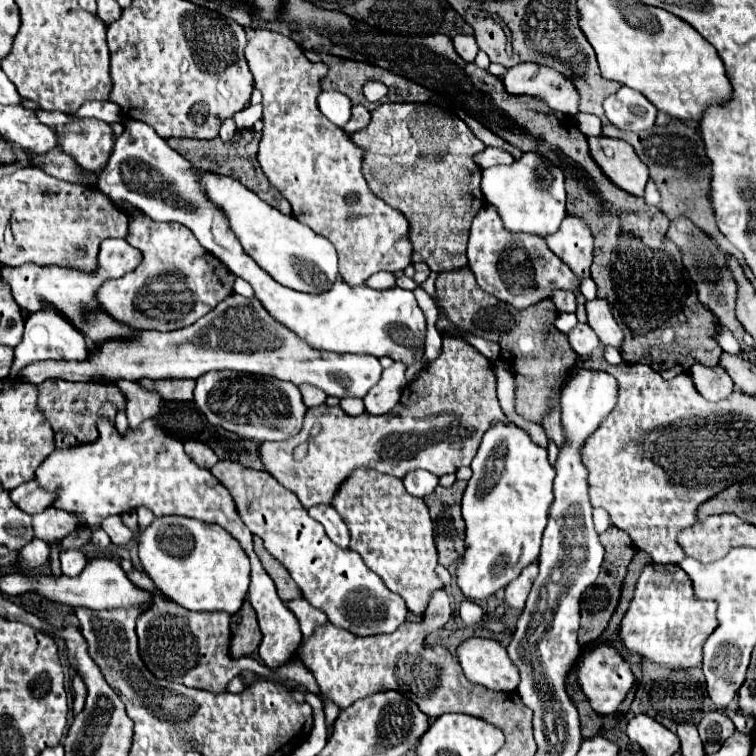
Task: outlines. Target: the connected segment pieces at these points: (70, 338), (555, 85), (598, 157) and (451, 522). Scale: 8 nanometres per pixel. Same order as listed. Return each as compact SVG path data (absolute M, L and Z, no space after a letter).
M45 307L43 311L33 313L33 315L27 317L23 341L15 347L15 363L13 363L11 375L7 377L7 381L3 381L3 385L5 385L5 389L9 389L9 387L13 385L13 379L17 377L17 373L19 373L27 363L33 363L33 361L39 361L39 359L85 361L85 357L89 357L89 349L87 349L87 345L85 345L83 335L81 335L69 321L65 321L55 309Z
M519 63L507 69L501 81L505 85L505 91L511 95L533 95L565 115L577 113L579 95L571 79L559 75L551 67L539 67L535 63Z
M587 137L589 155L597 161L599 169L611 183L623 191L643 197L643 189L649 181L649 171L643 161L633 153L633 147L621 139Z
M455 481L449 489L437 485L437 489L425 497L433 519L439 563L445 567L459 563L465 553L465 521L461 517L461 497L465 485L465 481Z

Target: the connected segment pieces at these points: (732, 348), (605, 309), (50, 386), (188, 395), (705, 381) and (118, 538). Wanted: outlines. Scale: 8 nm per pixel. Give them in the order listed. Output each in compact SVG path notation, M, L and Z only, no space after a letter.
M721 331L715 339L717 339L717 345L719 345L723 351L727 351L727 353L739 353L739 343L737 343L737 339L735 339L731 333Z
M595 297L593 301L587 301L585 311L587 311L587 323L589 323L589 327L593 327L593 331L601 339L601 343L613 345L619 349L623 343L623 333L621 333L621 327L613 321L611 309L605 303L605 299Z
M49 379L39 385L39 409L49 419L55 431L55 447L67 449L71 445L91 443L97 439L95 423L99 417L115 419L117 409L125 409L123 393L113 385L99 385L99 383L69 382L61 379Z
M141 379L139 381L145 389L155 389L165 397L167 401L191 401L193 399L193 379L165 379L165 381L149 381Z
M693 365L689 369L689 375L693 377L693 383L697 387L697 391L707 399L707 397L723 397L727 398L734 390L734 383L729 381L729 377L719 377L719 367L715 367L715 371L709 373L709 367L703 365Z
M107 517L103 521L103 529L113 545L127 545L133 539L133 531L121 521L121 517Z

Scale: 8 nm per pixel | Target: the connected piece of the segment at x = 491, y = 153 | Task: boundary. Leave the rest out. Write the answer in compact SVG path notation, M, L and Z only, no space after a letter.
M485 147L483 151L479 151L473 161L481 167L481 169L487 169L487 167L493 167L493 165L511 165L515 159L507 153L507 151L501 151L501 149L495 149L495 147Z

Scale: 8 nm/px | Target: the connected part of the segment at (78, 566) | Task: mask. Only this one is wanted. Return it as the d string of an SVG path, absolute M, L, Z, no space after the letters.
M81 549L61 551L59 553L59 559L61 559L61 571L63 571L63 575L69 575L69 577L79 575L85 569L87 561L89 561L87 555Z

